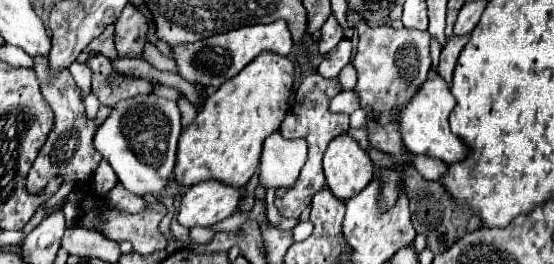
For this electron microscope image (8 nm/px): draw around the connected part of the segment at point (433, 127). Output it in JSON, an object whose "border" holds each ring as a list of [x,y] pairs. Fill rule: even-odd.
{"border":[[[436,75],[426,79],[416,91],[416,95],[402,109],[396,109],[392,113],[392,121],[400,127],[402,141],[412,153],[424,153],[444,163],[456,163],[468,155],[468,149],[462,141],[458,141],[458,137],[448,127],[448,115],[452,109],[454,97],[450,93],[450,87],[440,75]]]}

